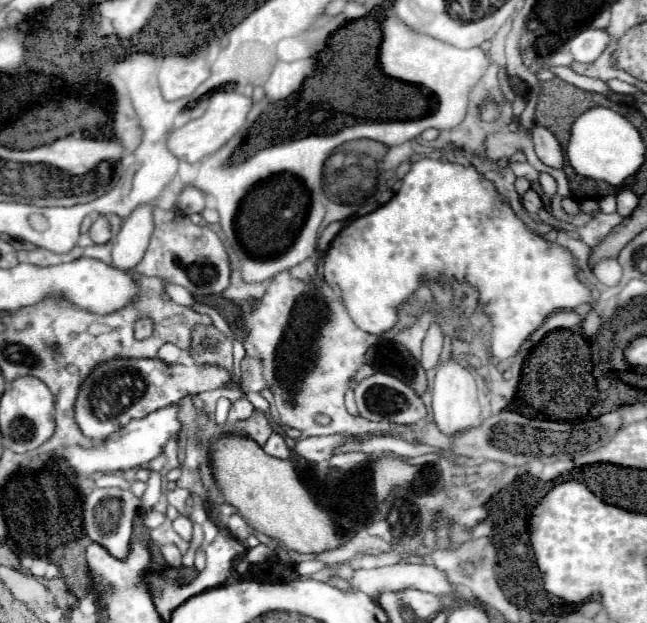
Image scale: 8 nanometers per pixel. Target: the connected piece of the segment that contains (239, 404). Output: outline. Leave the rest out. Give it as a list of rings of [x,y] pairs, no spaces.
[[[243,397],[231,405],[229,421],[243,421],[243,419],[249,419],[251,415],[253,415],[253,405]]]

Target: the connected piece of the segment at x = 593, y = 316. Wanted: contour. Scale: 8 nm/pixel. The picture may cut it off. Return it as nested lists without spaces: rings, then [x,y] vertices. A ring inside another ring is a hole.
[[[591,309],[587,315],[585,315],[585,319],[583,319],[583,323],[581,323],[581,335],[585,337],[585,339],[593,339],[599,331],[601,331],[601,325],[603,325],[603,321],[601,321],[601,317],[599,317],[599,313],[595,311],[595,309]]]

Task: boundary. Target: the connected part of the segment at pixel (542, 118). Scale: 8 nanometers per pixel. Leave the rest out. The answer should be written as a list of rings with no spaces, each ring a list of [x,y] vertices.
[[[553,77],[549,81],[543,81],[537,93],[535,123],[551,129],[557,141],[561,145],[567,145],[573,121],[587,109],[599,105],[615,109],[615,103],[609,101],[605,95],[581,91],[575,85],[565,83],[559,77]]]

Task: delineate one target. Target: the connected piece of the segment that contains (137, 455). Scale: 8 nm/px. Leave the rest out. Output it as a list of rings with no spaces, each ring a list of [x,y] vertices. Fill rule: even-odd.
[[[169,405],[163,407],[155,413],[149,413],[143,419],[135,419],[131,423],[127,423],[125,427],[121,427],[119,431],[115,431],[113,435],[107,437],[107,441],[103,445],[91,447],[91,449],[83,449],[83,447],[65,447],[59,455],[67,461],[67,465],[71,469],[75,469],[77,473],[95,473],[95,471],[127,471],[133,467],[143,467],[147,465],[151,459],[159,457],[163,453],[163,447],[167,445],[167,441],[175,439],[177,433],[181,431],[181,421],[179,421],[179,405]]]

